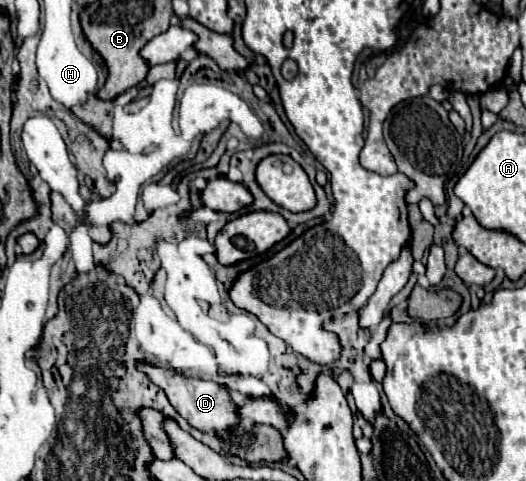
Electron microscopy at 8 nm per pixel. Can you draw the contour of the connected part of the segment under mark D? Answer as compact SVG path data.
M136 362L136 368L142 370L156 386L160 386L166 396L170 398L170 404L184 416L194 428L204 432L228 432L232 426L236 426L236 404L228 396L228 390L222 388L216 382L204 382L196 378L186 378L178 374L172 368L160 368L150 362Z

